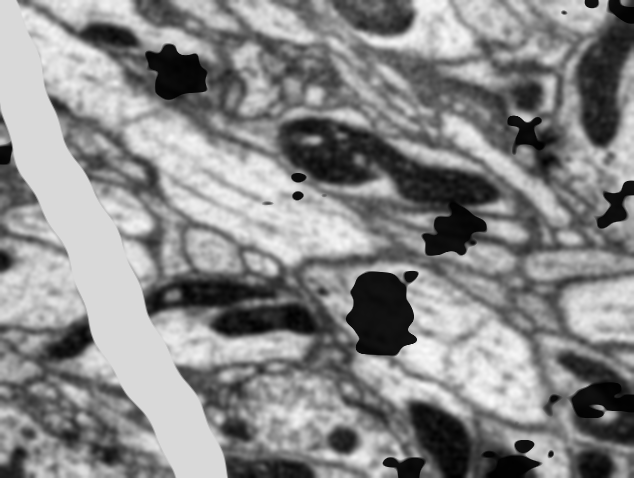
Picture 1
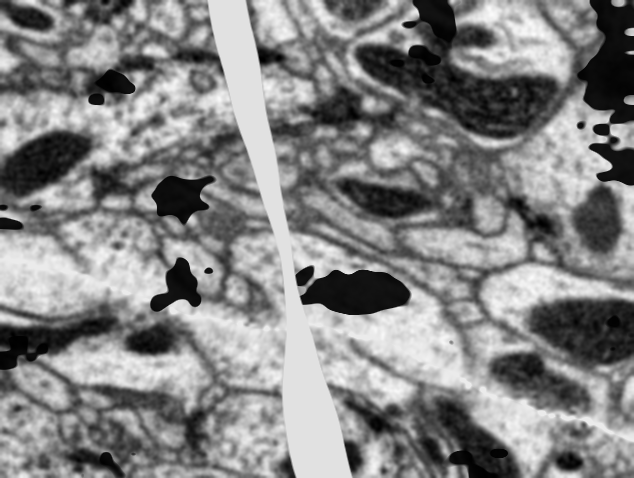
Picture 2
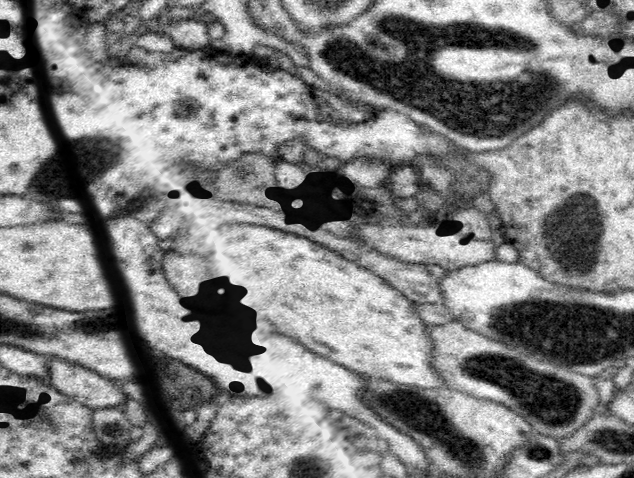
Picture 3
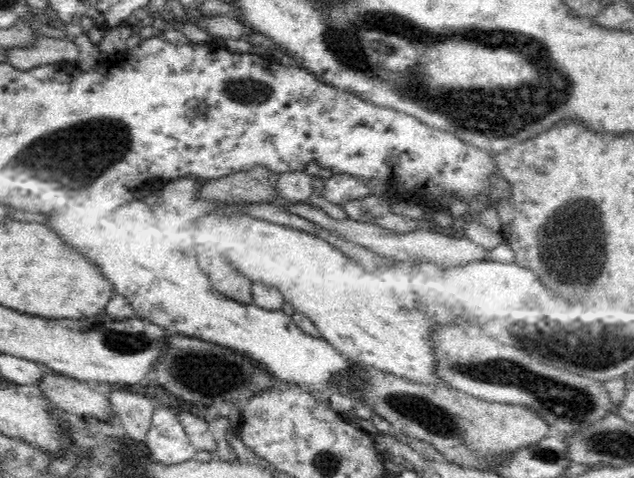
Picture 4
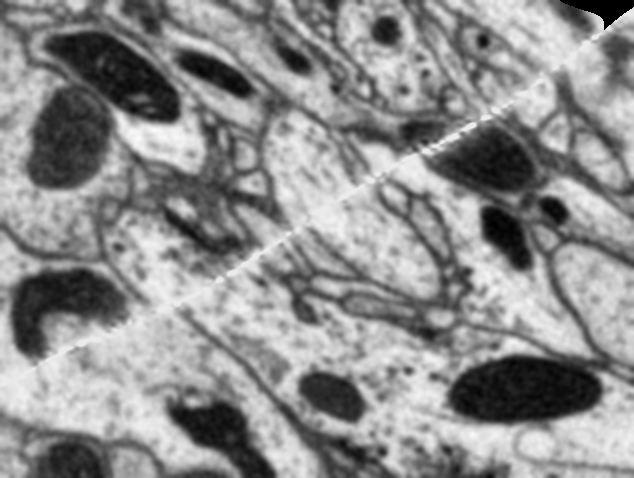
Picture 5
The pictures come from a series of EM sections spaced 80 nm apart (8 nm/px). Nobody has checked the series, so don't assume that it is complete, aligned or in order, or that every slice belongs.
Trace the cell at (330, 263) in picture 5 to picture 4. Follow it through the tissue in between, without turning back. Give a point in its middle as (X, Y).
(420, 246)

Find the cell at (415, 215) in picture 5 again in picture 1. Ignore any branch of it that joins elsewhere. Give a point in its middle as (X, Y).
(211, 253)

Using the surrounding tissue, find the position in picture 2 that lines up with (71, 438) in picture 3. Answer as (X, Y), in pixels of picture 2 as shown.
(39, 445)

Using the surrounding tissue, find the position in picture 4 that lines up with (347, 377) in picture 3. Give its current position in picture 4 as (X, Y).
(373, 380)

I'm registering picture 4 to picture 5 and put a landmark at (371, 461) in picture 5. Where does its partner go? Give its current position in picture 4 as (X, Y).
(187, 41)

